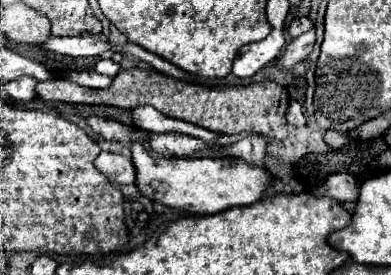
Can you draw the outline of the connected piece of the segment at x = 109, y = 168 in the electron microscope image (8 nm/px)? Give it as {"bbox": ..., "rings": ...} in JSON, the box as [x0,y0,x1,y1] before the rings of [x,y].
{"bbox":[94,151,134,185],"rings":[[[102,151],[94,163],[96,163],[96,169],[100,169],[100,173],[104,173],[110,181],[114,181],[118,185],[134,183],[134,167],[128,157]]]}

